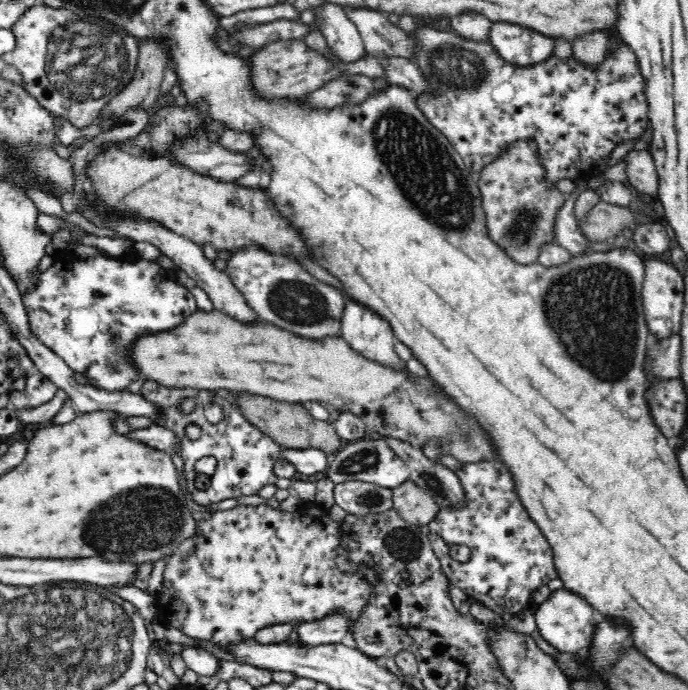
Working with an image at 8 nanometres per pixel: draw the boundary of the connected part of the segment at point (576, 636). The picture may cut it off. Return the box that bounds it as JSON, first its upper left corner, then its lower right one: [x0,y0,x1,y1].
[535,588,603,651]

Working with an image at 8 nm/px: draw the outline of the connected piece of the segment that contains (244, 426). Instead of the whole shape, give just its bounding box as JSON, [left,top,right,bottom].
[141,382,278,505]

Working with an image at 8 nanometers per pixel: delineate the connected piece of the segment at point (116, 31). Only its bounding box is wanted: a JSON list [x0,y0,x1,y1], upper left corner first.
[10,4,139,129]

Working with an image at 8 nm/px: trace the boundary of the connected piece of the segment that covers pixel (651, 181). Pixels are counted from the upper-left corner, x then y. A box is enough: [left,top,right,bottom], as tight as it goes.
[621,147,659,196]

